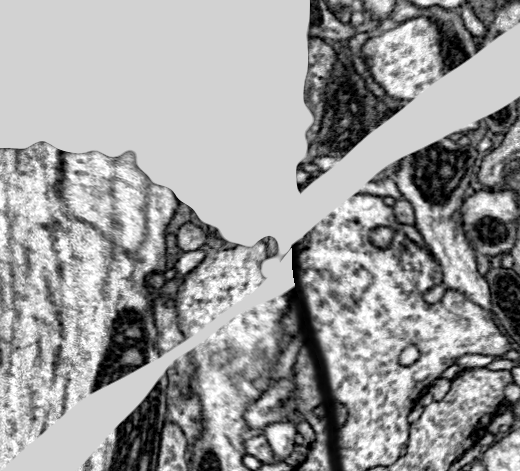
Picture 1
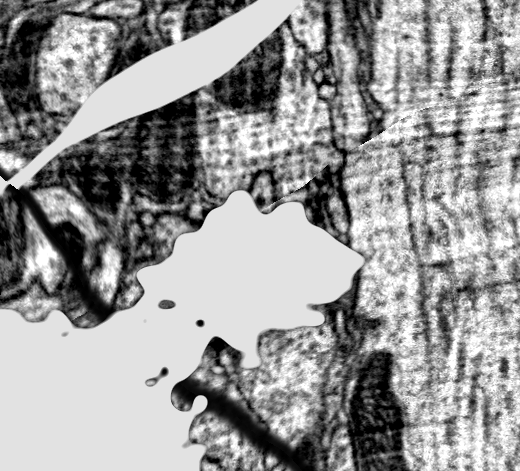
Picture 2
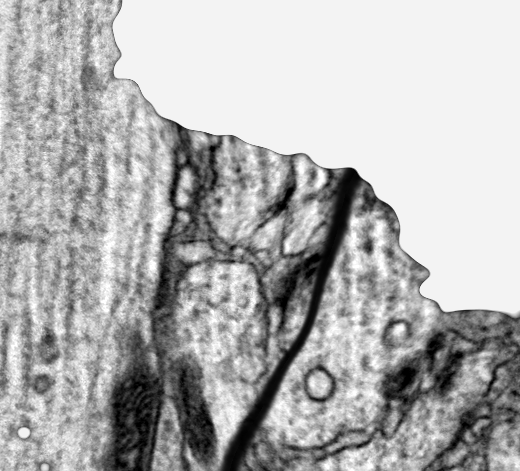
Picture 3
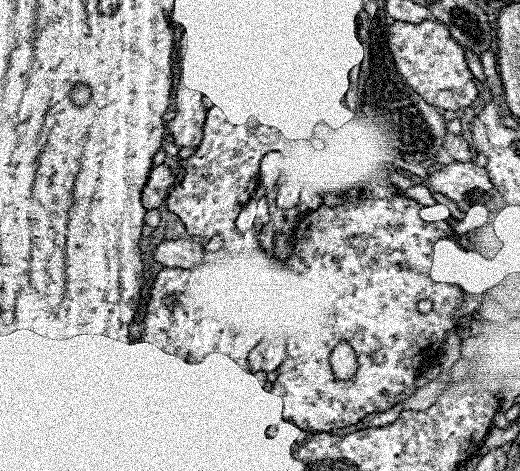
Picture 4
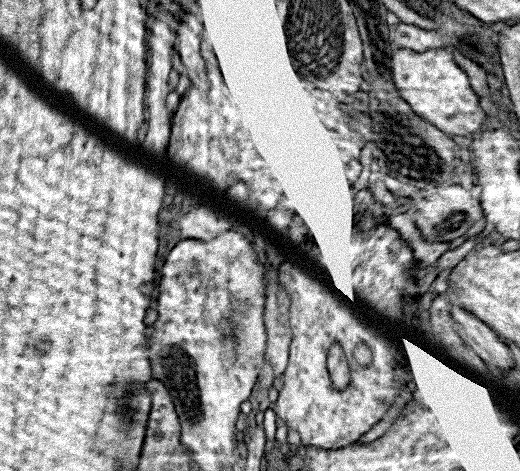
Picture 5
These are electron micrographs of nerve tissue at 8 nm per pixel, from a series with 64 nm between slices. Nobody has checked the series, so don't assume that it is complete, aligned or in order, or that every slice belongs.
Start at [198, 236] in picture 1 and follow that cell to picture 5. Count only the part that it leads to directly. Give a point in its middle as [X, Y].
[210, 223]

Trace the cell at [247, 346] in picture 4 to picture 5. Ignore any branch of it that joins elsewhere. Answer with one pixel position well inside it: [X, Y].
[208, 343]

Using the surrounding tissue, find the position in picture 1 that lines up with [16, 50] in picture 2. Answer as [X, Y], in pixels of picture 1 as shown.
[457, 43]

